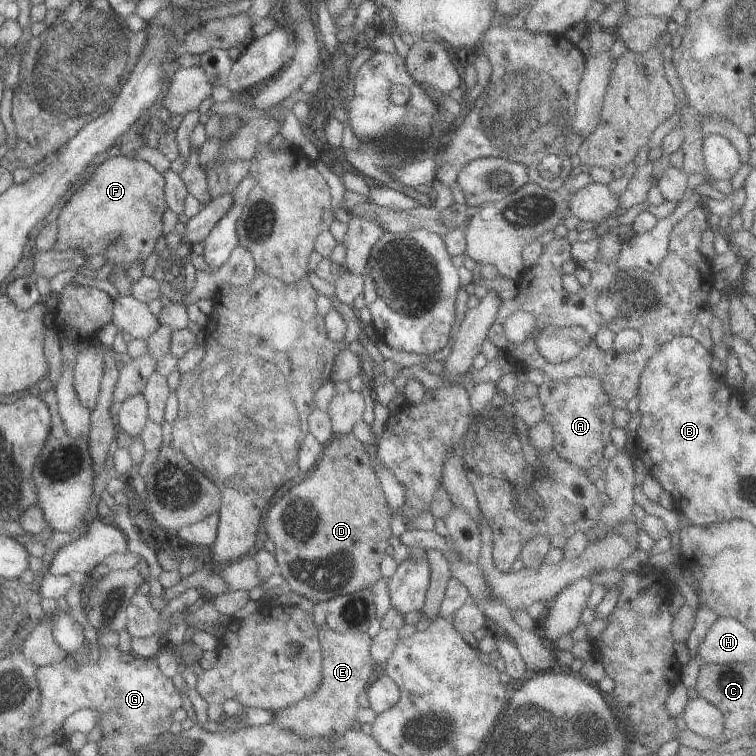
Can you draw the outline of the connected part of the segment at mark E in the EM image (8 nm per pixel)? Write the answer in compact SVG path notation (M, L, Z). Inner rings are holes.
M322 623L318 627L318 641L322 654L320 679L317 688L300 701L270 712L272 723L280 729L294 732L301 739L329 739L342 736L352 728L358 709L357 697L369 682L374 662L370 657L370 637L367 633L333 632Z

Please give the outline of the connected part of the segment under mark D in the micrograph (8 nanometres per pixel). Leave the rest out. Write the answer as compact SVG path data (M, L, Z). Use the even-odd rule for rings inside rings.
M349 432L333 436L324 445L305 478L287 492L275 496L265 509L263 528L267 538L274 544L272 553L278 566L277 574L284 578L286 590L292 590L317 603L370 589L381 578L379 567L386 555L385 548L389 545L389 523L392 517L364 444Z

